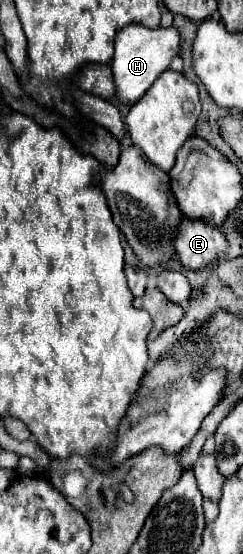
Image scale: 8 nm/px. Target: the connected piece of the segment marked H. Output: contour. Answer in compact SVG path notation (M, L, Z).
M128 25L116 35L114 43L114 63L112 63L112 73L114 73L114 99L122 105L134 105L158 79L162 71L168 69L172 57L178 55L180 47L180 35L174 27L168 29L148 29L140 25Z

